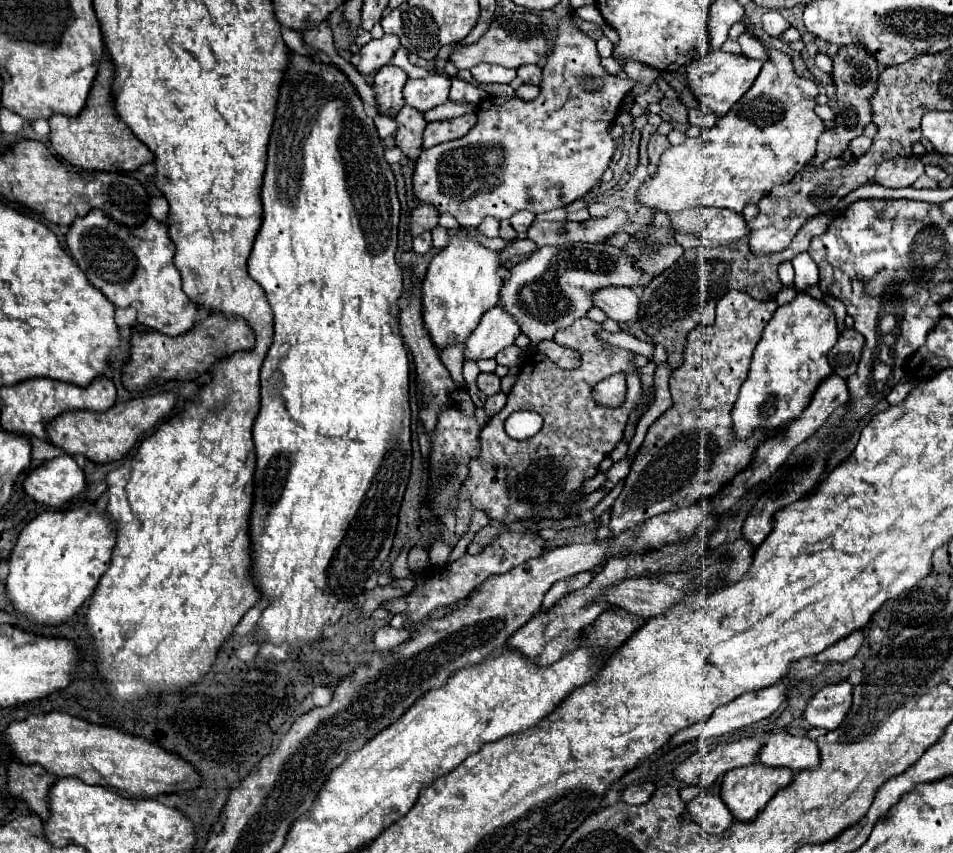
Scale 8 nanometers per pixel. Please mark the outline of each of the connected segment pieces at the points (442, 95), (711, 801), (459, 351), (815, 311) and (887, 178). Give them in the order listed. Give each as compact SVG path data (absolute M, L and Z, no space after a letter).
M430 73L422 79L408 79L404 85L404 101L414 109L426 113L428 109L448 101L450 77L440 73Z
M700 793L694 801L688 803L688 813L706 833L720 835L734 821L732 813L726 809L724 801L718 795Z
M460 343L460 345L454 345L454 347L448 347L448 349L444 349L442 353L440 353L440 359L442 359L442 363L450 369L450 375L452 375L452 379L462 387L462 389L466 389L466 383L464 383L464 379L462 379L462 363L464 363L464 343Z
M798 293L792 303L778 307L766 325L760 343L754 349L750 373L740 389L732 409L734 431L738 437L750 437L754 427L778 427L796 419L808 407L812 393L824 375L832 373L828 351L838 339L834 311L808 293Z
M918 157L886 161L876 171L876 183L884 187L910 187L924 173L924 163Z

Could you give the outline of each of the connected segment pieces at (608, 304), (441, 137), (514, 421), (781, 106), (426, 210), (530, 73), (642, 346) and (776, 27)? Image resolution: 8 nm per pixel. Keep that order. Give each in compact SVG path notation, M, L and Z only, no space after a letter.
M604 287L594 293L594 305L618 323L632 323L638 319L640 297L628 287Z
M468 113L462 117L454 117L454 119L446 119L446 121L432 121L426 125L424 133L422 133L422 147L434 147L446 141L454 141L464 137L472 127L476 125L476 115Z
M516 411L506 419L506 433L514 439L526 439L536 435L542 427L542 417L534 411Z
M766 43L764 47L768 51L768 59L764 61L764 67L756 77L752 89L728 111L728 115L720 117L720 121L712 129L704 131L696 139L688 137L684 143L670 147L662 155L658 173L640 187L640 203L666 213L702 205L720 209L744 209L750 201L758 203L762 197L766 197L774 185L788 183L814 159L816 141L820 133L826 131L824 121L814 113L814 107L818 105L818 85L796 75L790 55L772 49Z
M428 203L418 205L410 215L412 235L420 235L422 231L432 231L438 225L438 217L440 217L440 213L434 205L428 205Z
M524 65L518 69L518 77L524 81L524 83L532 83L532 85L540 85L542 81L542 73L538 69L538 65Z
M604 330L598 333L598 337L604 339L607 343L622 347L626 350L632 351L633 353L641 354L649 360L652 359L655 346L653 344L640 341L626 332L620 331L618 333L611 333Z
M766 11L762 17L762 27L770 37L780 37L790 27L790 23L782 17L780 11Z

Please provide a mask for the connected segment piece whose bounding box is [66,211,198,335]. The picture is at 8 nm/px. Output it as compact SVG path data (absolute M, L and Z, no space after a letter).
M90 211L70 225L66 245L88 281L116 307L136 309L142 325L164 335L182 335L194 329L198 307L182 289L180 273L172 263L176 247L168 237L166 225L148 219L144 225L128 229L108 219L102 211Z

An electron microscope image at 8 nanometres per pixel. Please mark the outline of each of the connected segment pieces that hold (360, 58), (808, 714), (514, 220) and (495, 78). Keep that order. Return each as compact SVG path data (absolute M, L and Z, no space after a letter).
M384 35L380 39L372 39L370 43L366 43L358 53L352 55L350 63L360 73L372 73L374 69L380 69L380 67L388 65L398 49L400 49L398 37L396 35Z
M840 681L822 687L806 705L804 717L812 727L832 731L840 727L852 705L852 683Z
M518 211L518 213L514 213L512 217L510 217L510 225L516 229L516 231L528 231L528 227L532 225L532 221L534 221L534 213L530 213L530 211Z
M480 63L470 69L478 83L510 83L516 77L516 69L506 69L492 63Z

